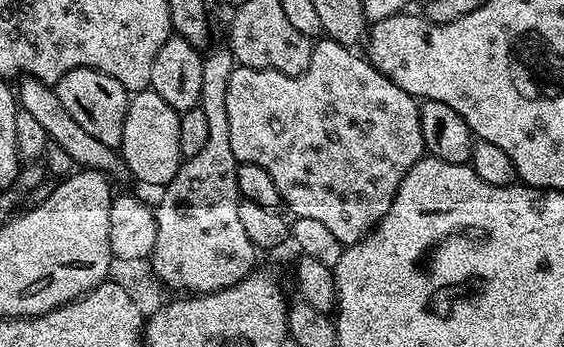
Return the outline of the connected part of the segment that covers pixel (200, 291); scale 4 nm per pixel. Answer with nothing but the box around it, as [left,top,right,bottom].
[151,45,259,295]

